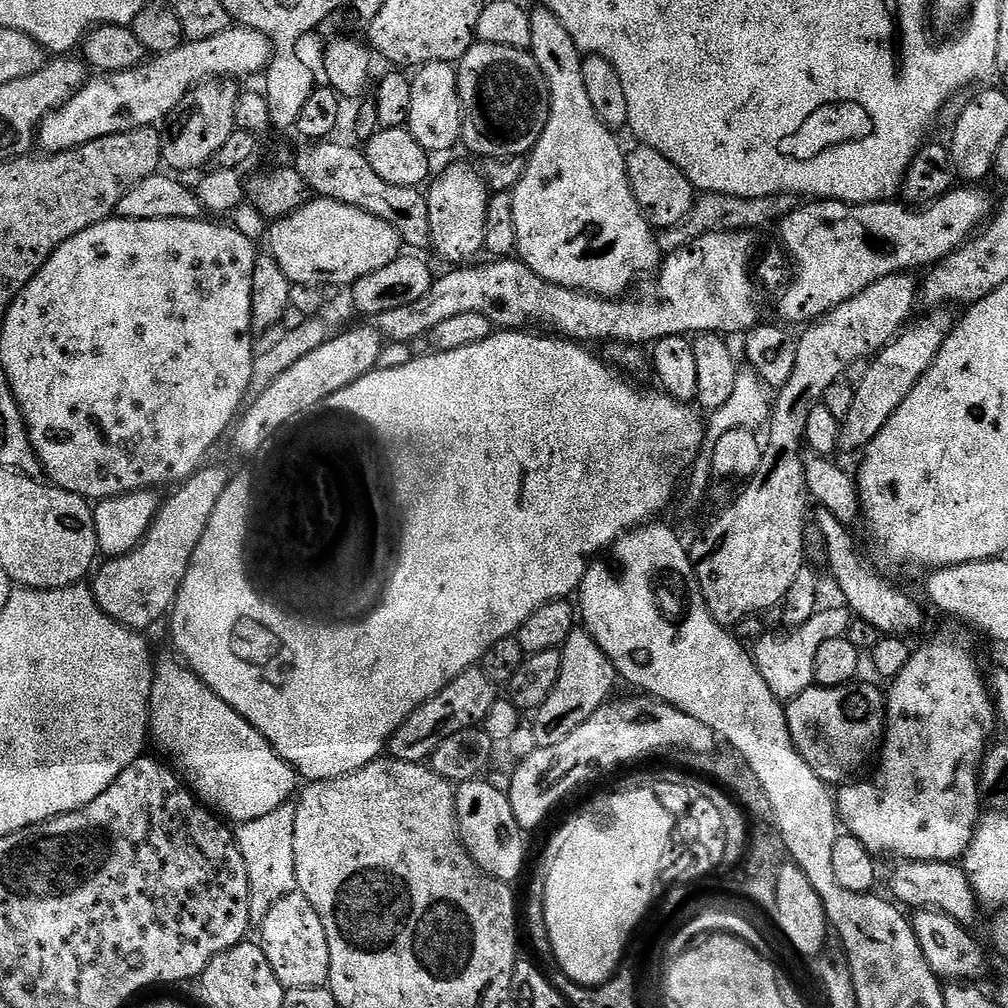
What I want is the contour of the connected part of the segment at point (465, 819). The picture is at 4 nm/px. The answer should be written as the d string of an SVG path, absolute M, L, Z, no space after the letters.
M482 778L461 781L455 793L461 843L468 855L484 875L504 883L515 883L526 860L526 834L513 814L507 793Z

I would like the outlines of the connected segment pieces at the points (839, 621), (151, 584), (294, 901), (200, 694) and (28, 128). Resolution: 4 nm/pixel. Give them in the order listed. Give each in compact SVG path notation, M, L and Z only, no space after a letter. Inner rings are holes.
M846 606L832 608L808 621L805 626L799 627L799 630L793 633L795 635L792 638L783 639L780 636L766 634L755 647L753 646L753 659L777 699L785 699L787 694L802 692L813 685L817 647L820 646L822 640L832 640L835 636L847 635L850 622L853 623L853 620L850 608ZM786 691L788 691L787 694Z
M201 467L196 475L179 485L180 500L178 497L172 496L166 502L161 503L160 511L156 513L156 518L147 534L144 535L140 547L129 552L127 556L109 559L108 565L95 573L94 578L100 582L100 598L96 603L106 610L108 616L117 624L131 630L142 630L140 628L148 628L151 624L158 623L163 616L165 619L169 615L172 605L176 602L178 590L186 578L186 570L194 558L194 550L200 539L203 538L214 510L220 507L225 499L224 491L228 488L227 470L208 467Z
M300 891L291 896L283 896L277 900L267 912L263 913L260 924L258 943L264 949L266 958L285 990L294 988L322 988L327 985L330 974L330 946L326 942L326 930L322 930L322 918L318 918L318 910L310 906L310 902Z
M175 659L172 660L164 660L161 664L159 661L154 668L152 701L148 707L150 740L154 748L156 744L157 750L165 756L161 757L179 773L192 795L211 809L217 817L236 826L264 818L266 814L289 803L297 791L297 769L276 753L276 749L253 724L239 716L226 702L218 699L201 683L199 676L177 663Z
M56 58L45 63L35 76L27 76L6 85L6 138L12 144L34 142L45 116L64 107L76 93L84 89L90 79L90 68L83 59Z

